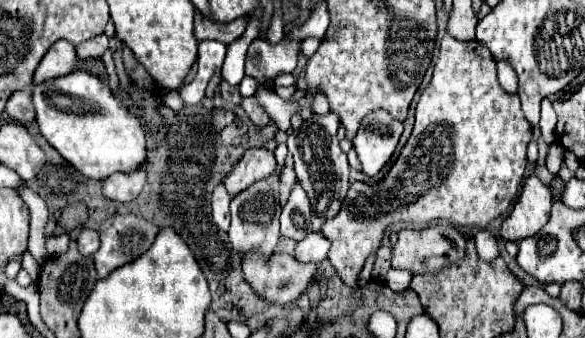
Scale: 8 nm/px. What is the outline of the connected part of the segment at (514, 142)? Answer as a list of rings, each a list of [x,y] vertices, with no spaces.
[[[445,34],[433,78],[421,94],[415,126],[401,156],[395,160],[393,168],[381,182],[353,182],[339,214],[327,220],[319,230],[331,242],[327,258],[333,264],[337,276],[345,282],[345,286],[357,288],[367,256],[381,246],[381,238],[391,224],[429,224],[433,220],[447,220],[457,228],[485,228],[491,220],[499,218],[511,206],[523,182],[527,166],[527,144],[531,142],[531,136],[533,128],[521,112],[519,96],[505,92],[497,80],[491,52],[477,40],[461,44],[459,40],[453,40],[453,36]]]

